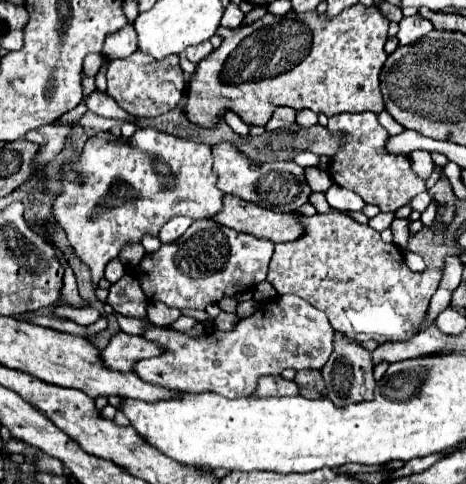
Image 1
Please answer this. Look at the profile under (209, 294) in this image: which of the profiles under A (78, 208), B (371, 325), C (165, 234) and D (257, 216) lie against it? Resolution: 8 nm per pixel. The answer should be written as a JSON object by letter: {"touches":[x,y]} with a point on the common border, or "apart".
{"A":{"touches":[201,218]},"B":{"touches":[269,261]},"C":{"touches":[180,235]},"D":{"touches":[242,231]}}

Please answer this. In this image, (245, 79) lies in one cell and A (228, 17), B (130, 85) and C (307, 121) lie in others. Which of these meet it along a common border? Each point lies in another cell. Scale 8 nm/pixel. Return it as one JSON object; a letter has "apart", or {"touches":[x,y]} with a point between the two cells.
{"A":{"touches":[231,28]},"B":{"touches":[186,86]},"C":{"touches":[308,109]}}

